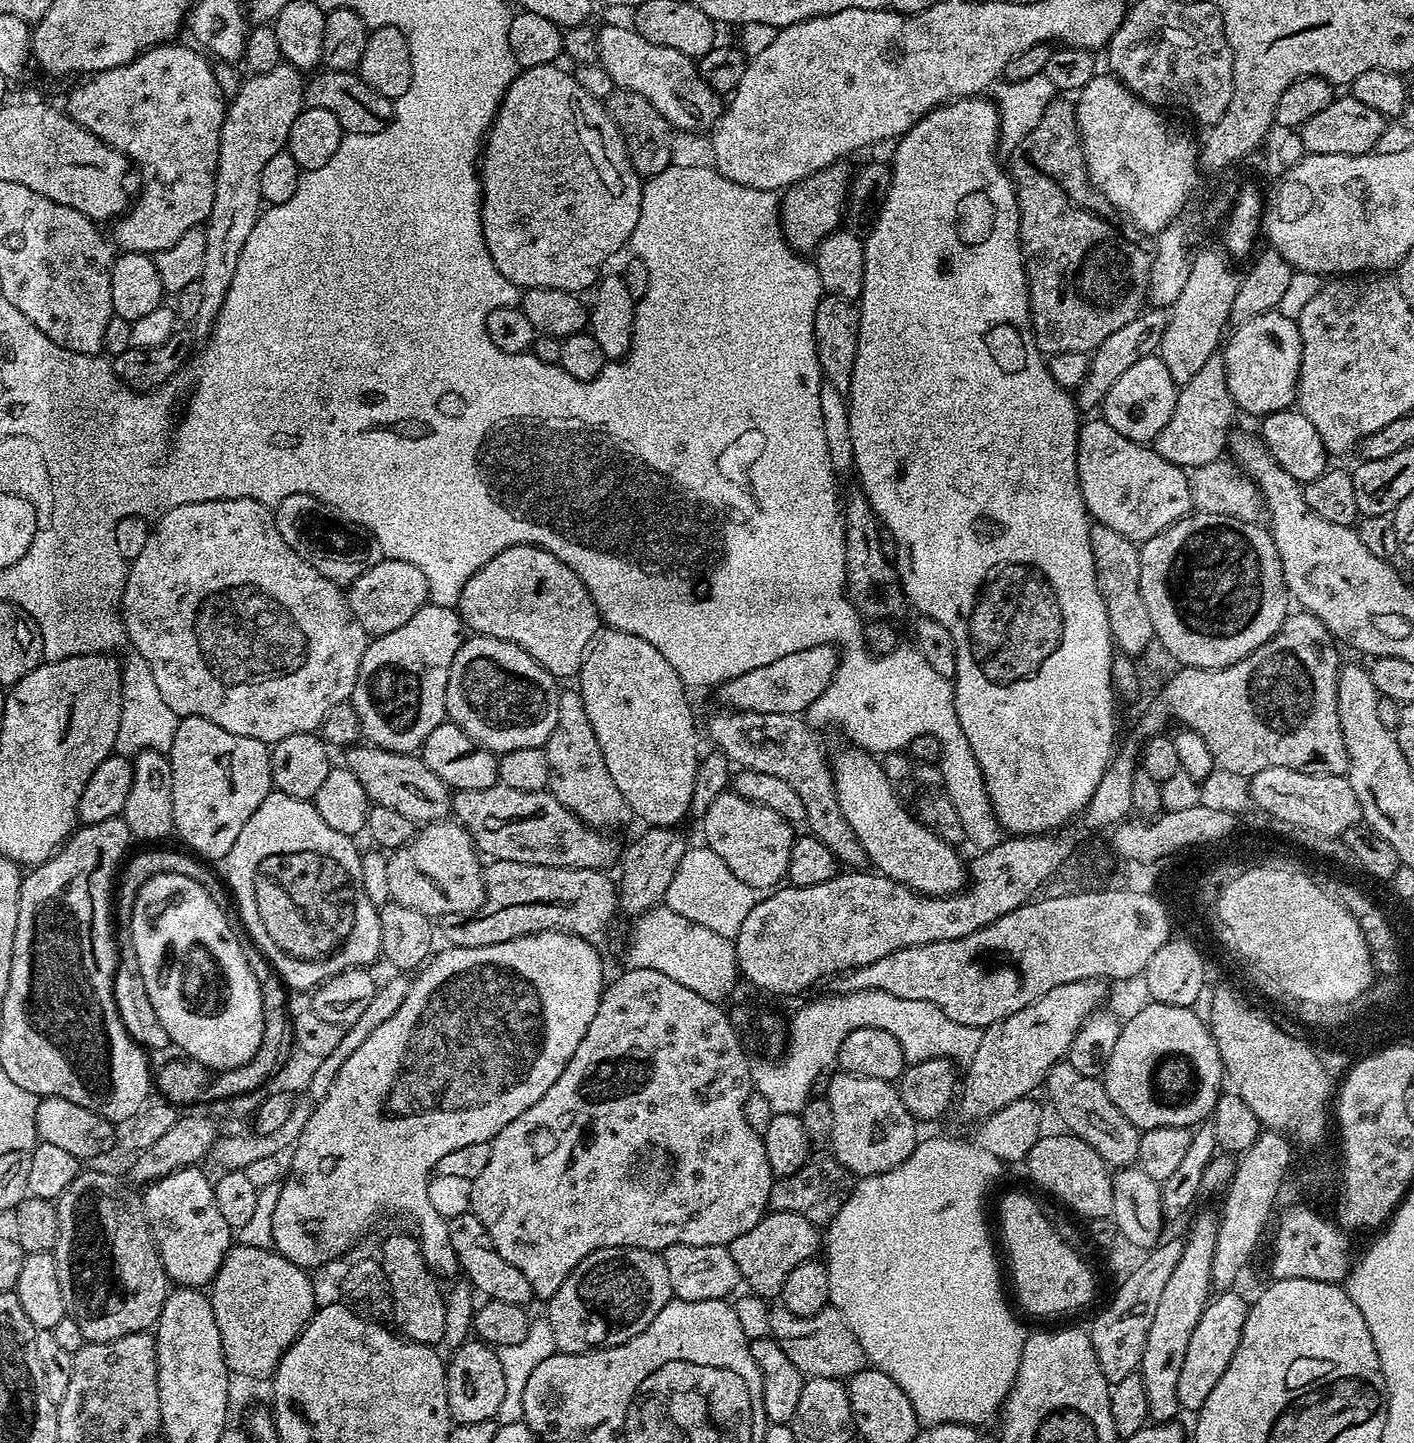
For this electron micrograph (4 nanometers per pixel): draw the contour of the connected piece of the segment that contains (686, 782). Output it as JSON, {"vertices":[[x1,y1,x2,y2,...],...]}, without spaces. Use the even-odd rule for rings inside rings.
{"vertices":[[615,630,605,631,595,641,594,647,584,657,584,665,578,673,579,680,578,691,586,712,590,714,606,770,610,770,610,778,628,803,631,815,641,816,648,826,676,826,683,816,689,815,698,765,696,720,692,717,692,708,684,693,684,680,674,670,674,666,670,666,670,662,666,662,666,658,662,658,654,646,650,646,650,642,634,634]]}

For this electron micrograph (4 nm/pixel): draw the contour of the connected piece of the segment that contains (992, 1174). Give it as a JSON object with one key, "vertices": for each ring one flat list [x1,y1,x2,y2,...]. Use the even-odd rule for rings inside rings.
{"vertices":[[936,1136,933,1140,921,1139,917,1143,914,1154,910,1154,910,1158,906,1158,906,1162,902,1162,902,1166,898,1166,889,1172,883,1172,877,1176,865,1176,857,1179,856,1189,849,1191,844,1197,843,1204,837,1210,835,1219,827,1225,826,1231,826,1252,828,1248,828,1257,826,1263,828,1266,828,1277,830,1278,830,1294,828,1295,831,1307,838,1309,841,1314,846,1318,846,1322,850,1326,850,1330,854,1330,854,1334,858,1338,858,1342,862,1342,862,1350,868,1355,868,1364,873,1368,877,1368,880,1372,884,1372,890,1378,894,1378,894,1382,898,1382,898,1386,902,1386,902,1390,910,1398,910,1402,914,1406,914,1410,918,1414,921,1425,935,1426,938,1424,971,1424,973,1426,980,1426,987,1416,997,1415,998,1409,1003,1405,1005,1398,1008,1396,1012,1384,1016,1380,1018,1374,1018,1366,1022,1358,1022,1346,1026,1339,1026,1331,1019,1324,1018,1321,1012,1317,1012,1312,1008,1309,1008,1304,1004,1301,1004,1292,1000,1289,1000,1268,996,1265,996,1252,992,1249,992,1240,988,1237,988,1220,984,1217,984,1195,988,1192,988,1187,995,1182,1000,1176,1000,1168,1002,1169,1002,1161,994,1158,994,1154,990,1154,990,1150,981,1148,979,1143,972,1142,967,1144,964,1140,943,1140,942,1137]]}

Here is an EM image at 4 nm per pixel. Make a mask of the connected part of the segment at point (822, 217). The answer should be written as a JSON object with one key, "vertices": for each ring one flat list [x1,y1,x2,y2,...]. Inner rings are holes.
{"vertices":[[837,162,818,170,783,189,780,206,780,224,788,244,798,254,812,254,820,243,841,227,846,216,850,168,847,163],[841,220,841,224,840,224]]}

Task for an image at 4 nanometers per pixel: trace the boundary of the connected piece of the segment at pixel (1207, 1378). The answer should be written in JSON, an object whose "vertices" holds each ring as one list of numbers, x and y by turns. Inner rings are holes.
{"vertices":[[1229,1290,1213,1295,1206,1310,1202,1310,1202,1318,1198,1318,1198,1326,1194,1326,1190,1346,1186,1349,1186,1362,1182,1362,1182,1375,1178,1378,1178,1402,1181,1409,1199,1410,1203,1406,1206,1398,1210,1398,1210,1390,1218,1386,1218,1378,1226,1374,1226,1366,1230,1366,1238,1350,1238,1342,1242,1342,1242,1330,1246,1326,1250,1304,1238,1293]]}

